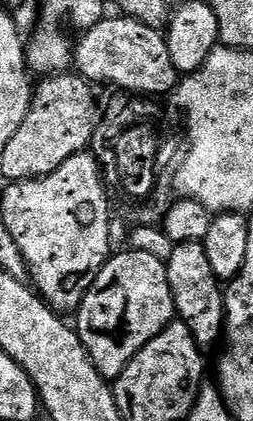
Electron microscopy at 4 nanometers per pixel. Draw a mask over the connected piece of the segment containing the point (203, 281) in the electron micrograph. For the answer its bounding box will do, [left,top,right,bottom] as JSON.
[164,242,226,350]

